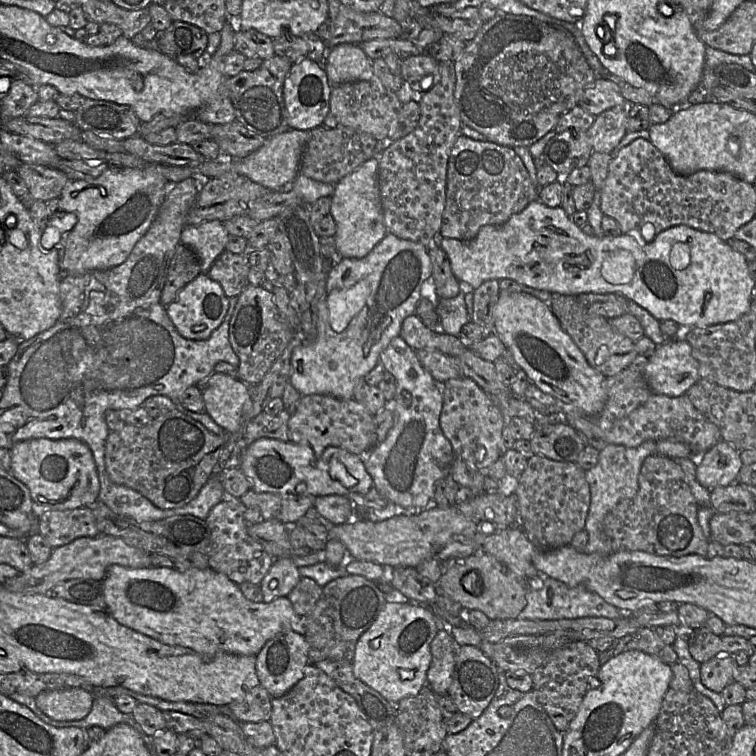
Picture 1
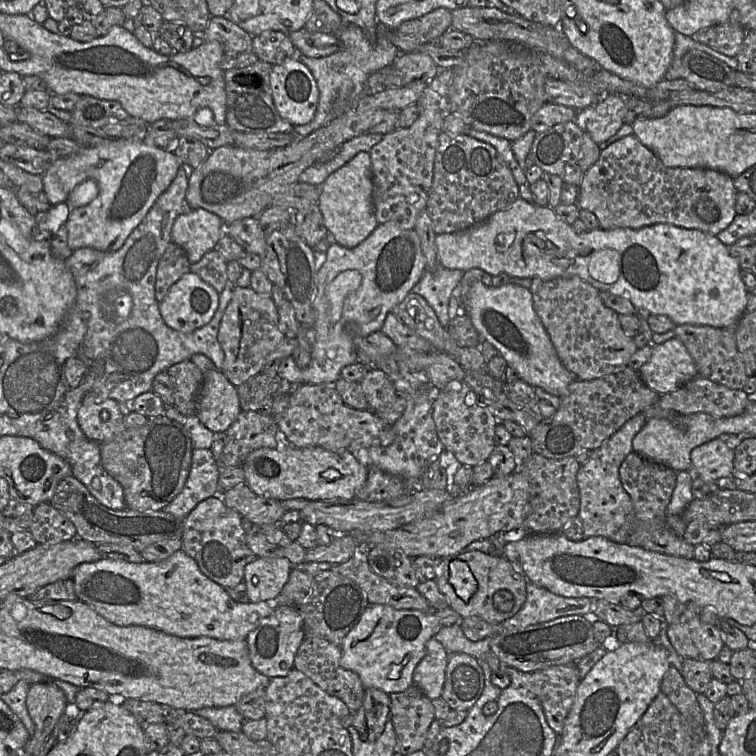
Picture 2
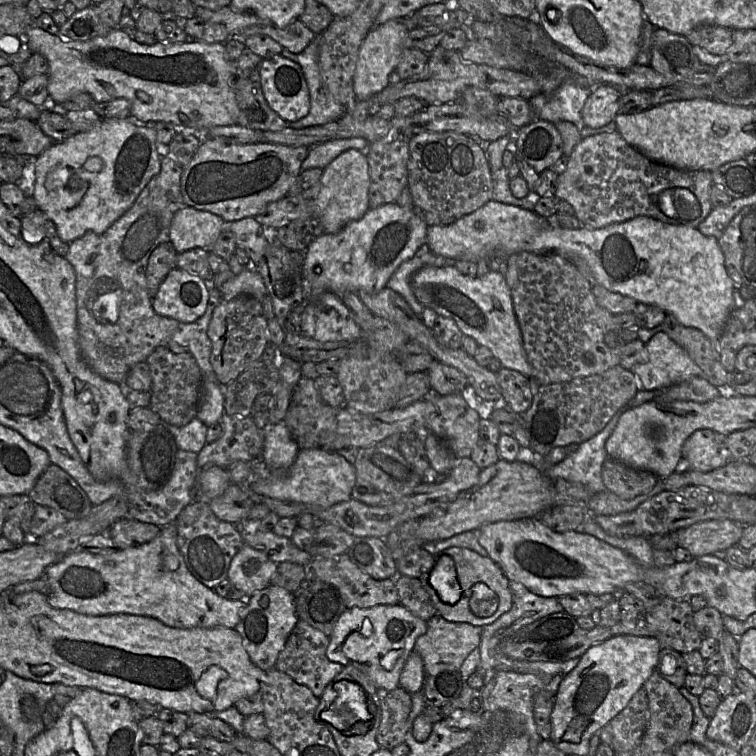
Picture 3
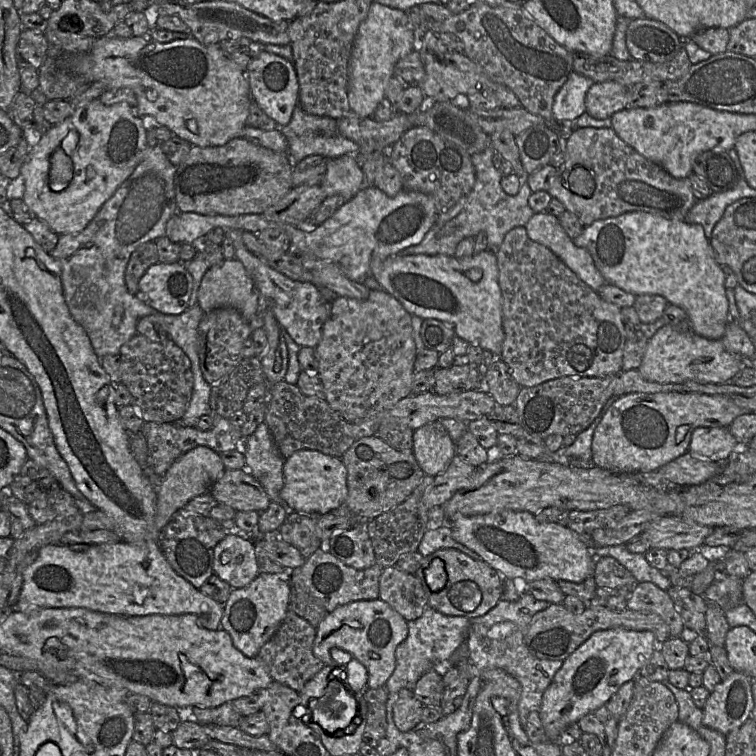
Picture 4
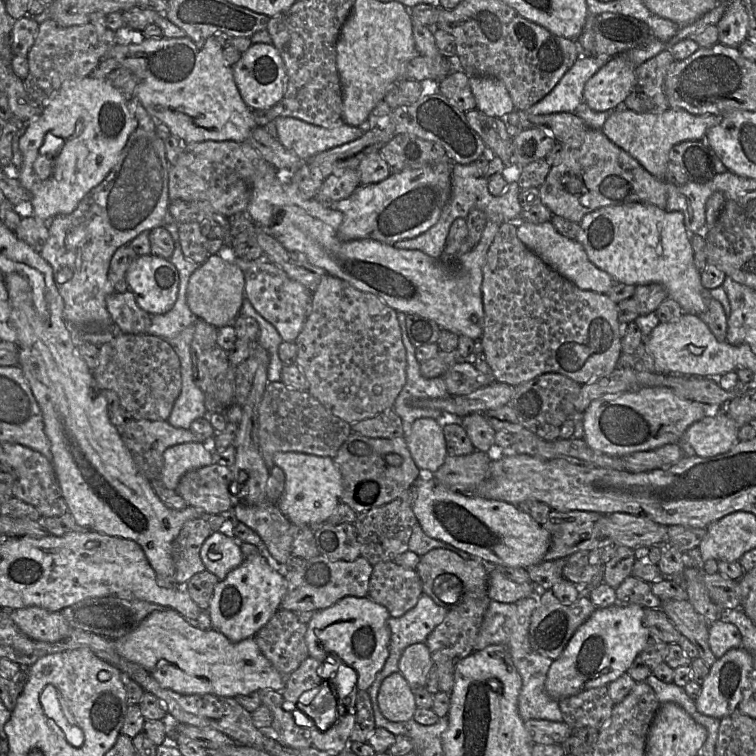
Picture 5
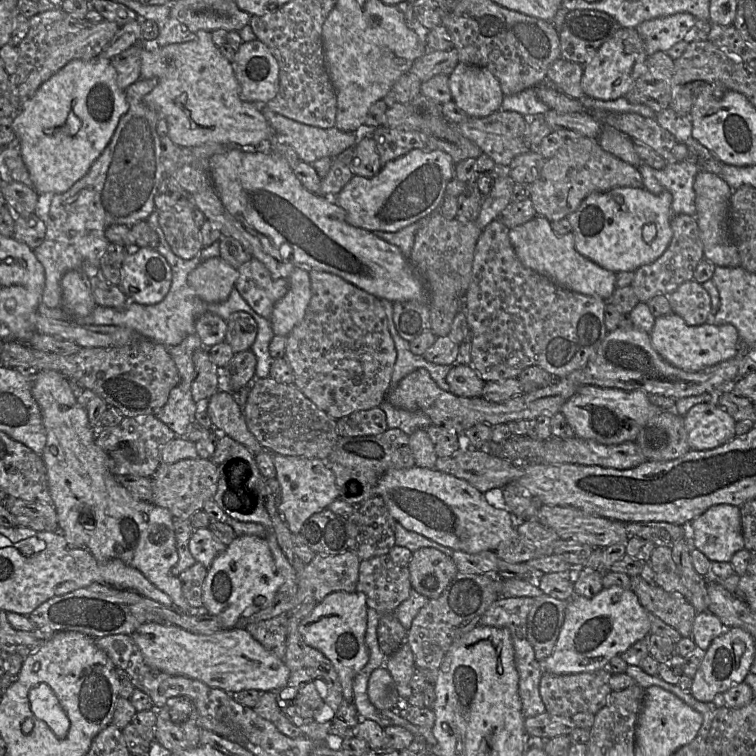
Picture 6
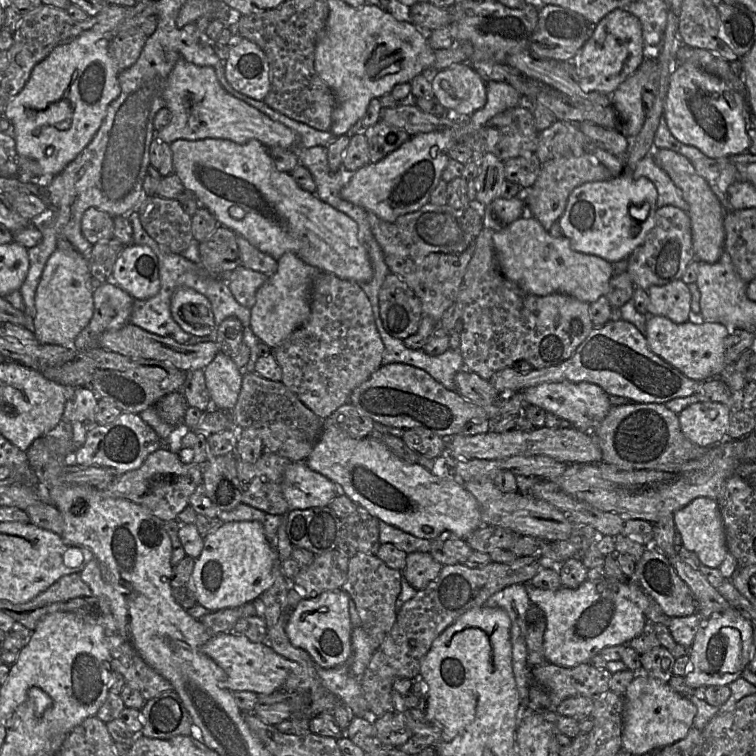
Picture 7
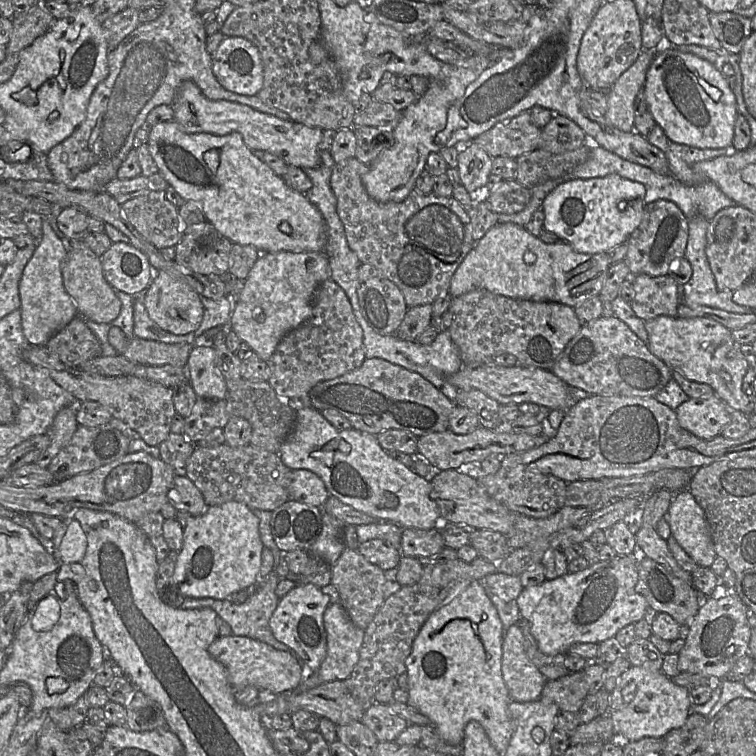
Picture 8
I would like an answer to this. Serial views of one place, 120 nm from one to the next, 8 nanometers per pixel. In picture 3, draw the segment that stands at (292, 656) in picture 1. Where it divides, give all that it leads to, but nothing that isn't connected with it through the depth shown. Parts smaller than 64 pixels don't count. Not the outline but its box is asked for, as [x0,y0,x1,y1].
[234,584,298,671]

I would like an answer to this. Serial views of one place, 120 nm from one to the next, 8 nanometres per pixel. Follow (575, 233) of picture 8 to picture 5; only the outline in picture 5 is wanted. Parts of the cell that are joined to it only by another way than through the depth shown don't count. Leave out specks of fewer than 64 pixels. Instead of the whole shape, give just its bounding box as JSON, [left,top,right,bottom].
[576,203,708,315]

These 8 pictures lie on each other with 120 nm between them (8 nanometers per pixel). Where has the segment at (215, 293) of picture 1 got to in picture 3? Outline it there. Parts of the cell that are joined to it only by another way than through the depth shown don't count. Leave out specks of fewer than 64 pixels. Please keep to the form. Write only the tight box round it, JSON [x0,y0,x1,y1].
[152,267,208,323]

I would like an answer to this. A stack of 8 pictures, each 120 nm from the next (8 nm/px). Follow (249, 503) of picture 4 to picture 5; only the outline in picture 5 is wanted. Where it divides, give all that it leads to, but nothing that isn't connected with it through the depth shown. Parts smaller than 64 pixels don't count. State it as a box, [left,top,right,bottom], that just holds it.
[175,463,232,515]

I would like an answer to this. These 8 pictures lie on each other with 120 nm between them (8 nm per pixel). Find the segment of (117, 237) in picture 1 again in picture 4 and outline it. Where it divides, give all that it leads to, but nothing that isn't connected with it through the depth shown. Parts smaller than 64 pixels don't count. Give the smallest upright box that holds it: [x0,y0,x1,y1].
[20,99,158,235]

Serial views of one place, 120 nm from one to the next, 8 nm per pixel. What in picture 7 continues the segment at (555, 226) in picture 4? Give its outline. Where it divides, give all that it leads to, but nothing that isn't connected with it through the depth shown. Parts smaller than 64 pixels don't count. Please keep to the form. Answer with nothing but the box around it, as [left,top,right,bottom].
[493,215,614,304]

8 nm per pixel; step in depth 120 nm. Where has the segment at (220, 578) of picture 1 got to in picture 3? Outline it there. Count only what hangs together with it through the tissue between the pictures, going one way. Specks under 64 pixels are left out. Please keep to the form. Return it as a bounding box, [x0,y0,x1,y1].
[44,522,245,629]

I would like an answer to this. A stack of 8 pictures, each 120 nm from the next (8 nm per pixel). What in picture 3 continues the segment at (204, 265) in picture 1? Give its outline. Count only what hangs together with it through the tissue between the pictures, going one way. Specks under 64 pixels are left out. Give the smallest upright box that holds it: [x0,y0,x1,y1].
[169,206,224,253]

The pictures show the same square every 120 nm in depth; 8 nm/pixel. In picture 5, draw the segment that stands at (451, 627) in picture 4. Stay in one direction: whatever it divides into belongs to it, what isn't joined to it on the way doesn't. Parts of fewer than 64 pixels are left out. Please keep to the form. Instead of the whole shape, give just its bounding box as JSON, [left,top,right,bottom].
[369,593,448,704]

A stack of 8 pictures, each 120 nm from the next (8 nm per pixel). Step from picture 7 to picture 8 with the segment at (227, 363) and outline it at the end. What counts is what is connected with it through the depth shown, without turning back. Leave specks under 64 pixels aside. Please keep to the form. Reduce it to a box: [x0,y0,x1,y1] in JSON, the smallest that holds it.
[187,346,228,400]

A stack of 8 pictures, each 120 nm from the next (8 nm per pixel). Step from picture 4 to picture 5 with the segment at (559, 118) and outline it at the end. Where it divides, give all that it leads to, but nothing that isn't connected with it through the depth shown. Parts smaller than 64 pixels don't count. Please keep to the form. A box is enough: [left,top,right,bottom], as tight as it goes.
[525,56,612,115]

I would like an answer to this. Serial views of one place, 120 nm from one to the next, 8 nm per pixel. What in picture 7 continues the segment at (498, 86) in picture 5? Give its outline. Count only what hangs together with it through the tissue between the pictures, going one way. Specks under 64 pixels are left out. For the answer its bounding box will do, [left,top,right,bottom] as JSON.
[431,63,487,115]

